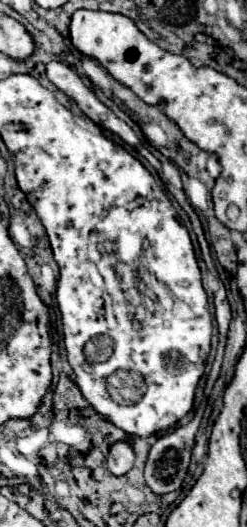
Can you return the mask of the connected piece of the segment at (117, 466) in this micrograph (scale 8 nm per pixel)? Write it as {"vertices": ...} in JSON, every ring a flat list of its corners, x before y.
{"vertices":[[117,441,109,449,109,471,113,475,125,475,135,461,133,453,133,443,131,441]]}

